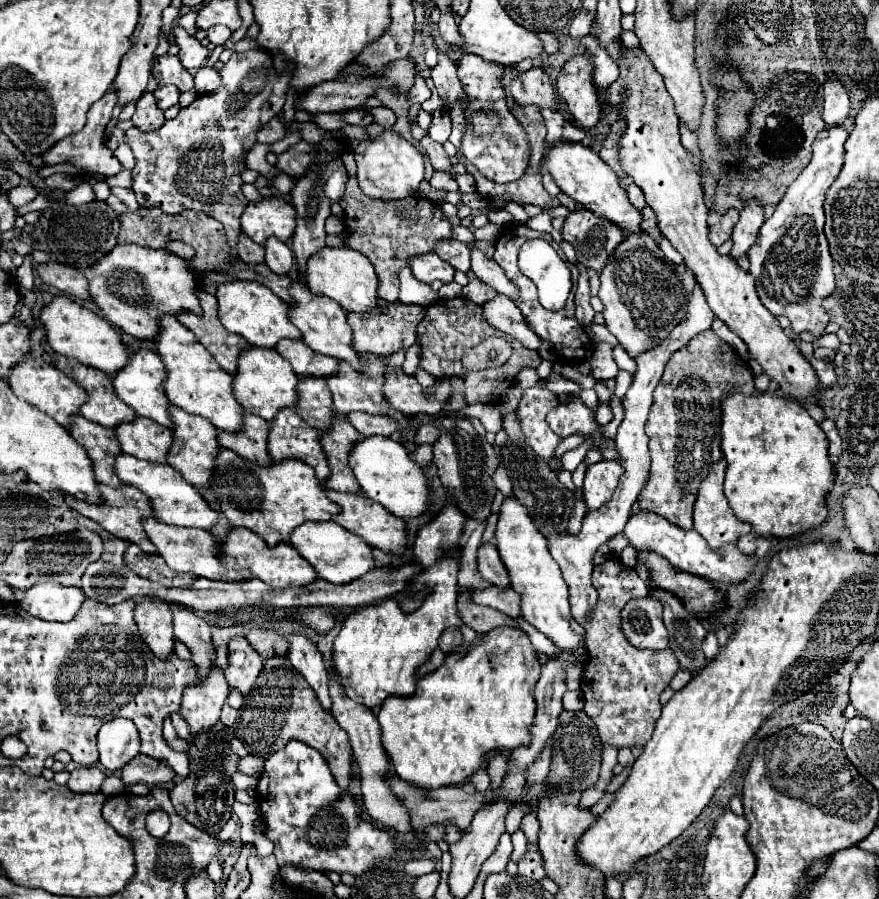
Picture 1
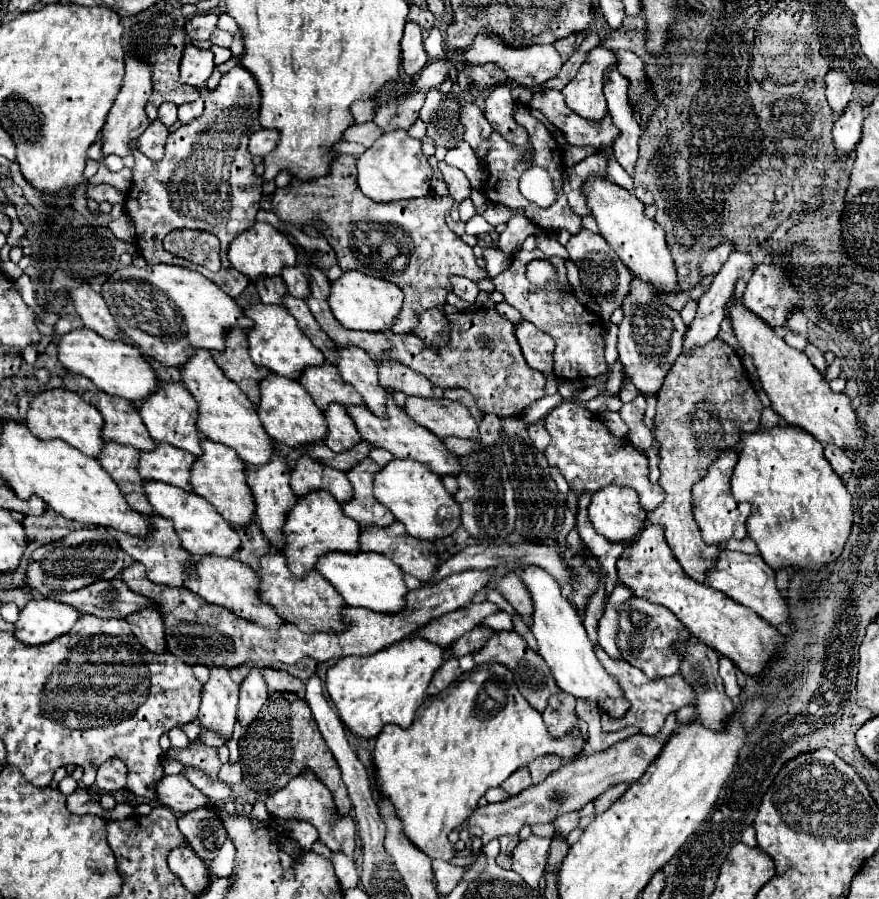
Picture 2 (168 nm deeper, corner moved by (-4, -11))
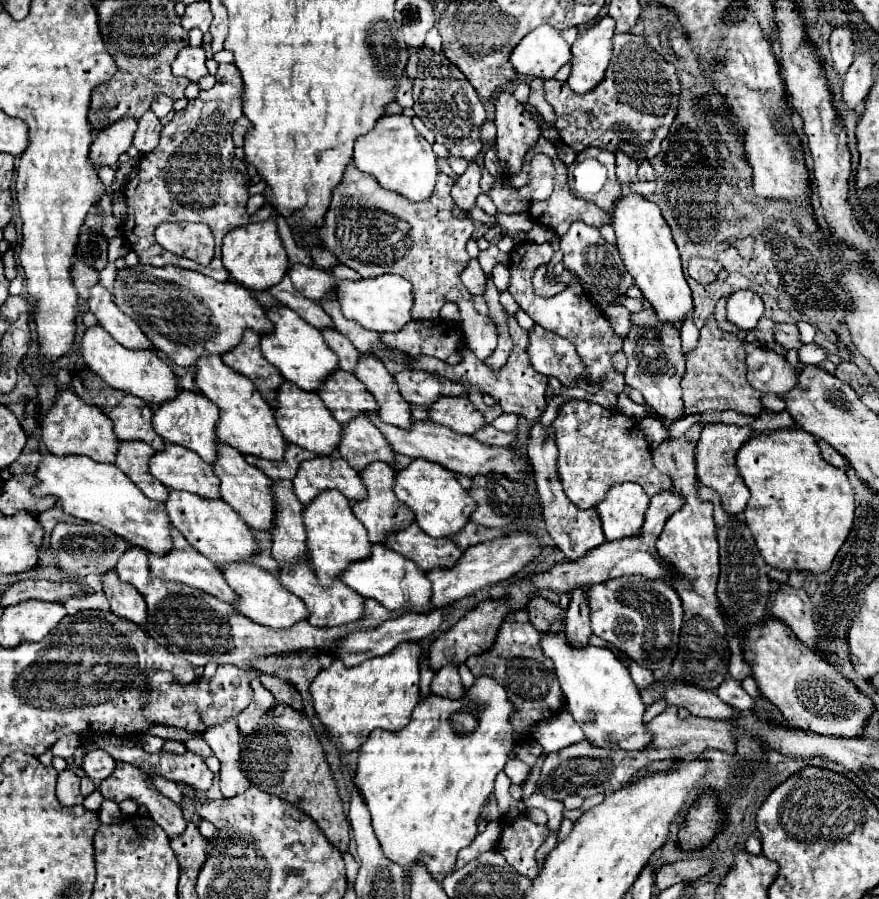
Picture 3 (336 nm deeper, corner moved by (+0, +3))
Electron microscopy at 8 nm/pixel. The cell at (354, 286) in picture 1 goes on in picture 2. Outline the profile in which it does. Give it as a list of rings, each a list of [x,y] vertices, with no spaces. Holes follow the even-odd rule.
[[[344,271],[340,279],[330,283],[330,295],[328,305],[334,313],[334,317],[344,325],[346,329],[358,329],[358,331],[388,331],[394,317],[400,313],[402,305],[402,291],[384,279],[368,277],[362,271]]]

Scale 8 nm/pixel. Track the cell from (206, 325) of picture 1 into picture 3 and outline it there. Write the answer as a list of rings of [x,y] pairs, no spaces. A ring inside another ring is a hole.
[[[246,331],[240,345],[224,353],[222,361],[236,373],[248,377],[270,407],[278,407],[276,391],[284,383],[284,377],[280,377],[280,371],[260,353],[260,335],[256,331]]]

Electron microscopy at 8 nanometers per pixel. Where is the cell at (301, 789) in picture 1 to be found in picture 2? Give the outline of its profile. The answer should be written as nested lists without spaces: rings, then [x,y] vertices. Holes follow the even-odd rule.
[[[302,771],[294,779],[290,779],[288,785],[284,785],[280,791],[274,791],[266,797],[268,813],[280,821],[306,821],[316,827],[318,841],[324,843],[332,853],[344,853],[350,859],[354,859],[354,843],[356,843],[356,823],[350,815],[336,815],[336,805],[332,799],[332,793],[328,787],[320,785],[318,779],[312,775],[312,771]]]

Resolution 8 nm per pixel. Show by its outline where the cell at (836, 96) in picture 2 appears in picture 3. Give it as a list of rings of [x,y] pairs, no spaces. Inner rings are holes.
[[[844,23],[840,27],[834,27],[832,35],[830,35],[830,51],[832,51],[832,59],[834,59],[834,69],[838,71],[838,75],[844,75],[848,71],[848,67],[854,61],[854,29]]]

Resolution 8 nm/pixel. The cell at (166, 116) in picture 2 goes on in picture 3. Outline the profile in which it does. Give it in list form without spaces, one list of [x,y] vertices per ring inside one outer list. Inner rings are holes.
[[[158,95],[158,97],[154,99],[154,103],[152,103],[152,113],[154,113],[158,119],[162,119],[162,117],[166,117],[170,111],[172,111],[172,99],[166,97],[166,95]]]

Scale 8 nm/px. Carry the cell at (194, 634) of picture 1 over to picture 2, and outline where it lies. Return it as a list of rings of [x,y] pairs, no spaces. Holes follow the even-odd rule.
[[[208,667],[210,677],[202,687],[202,703],[198,721],[210,731],[218,731],[224,737],[232,735],[236,723],[238,685],[230,679],[228,667]]]

